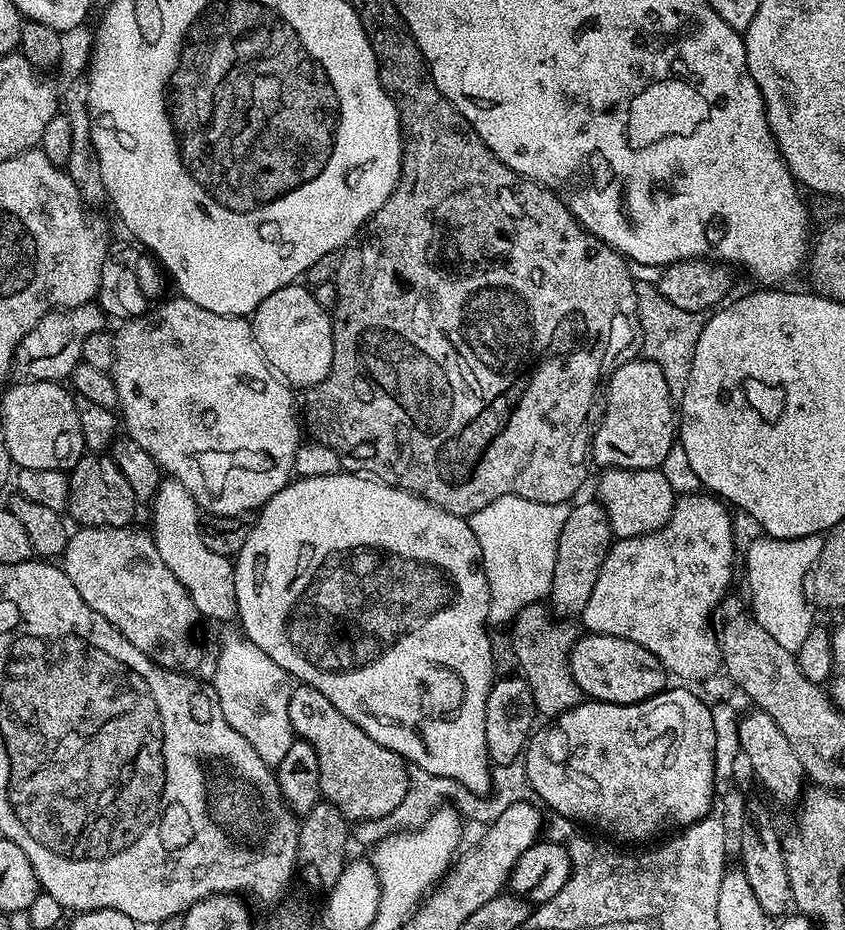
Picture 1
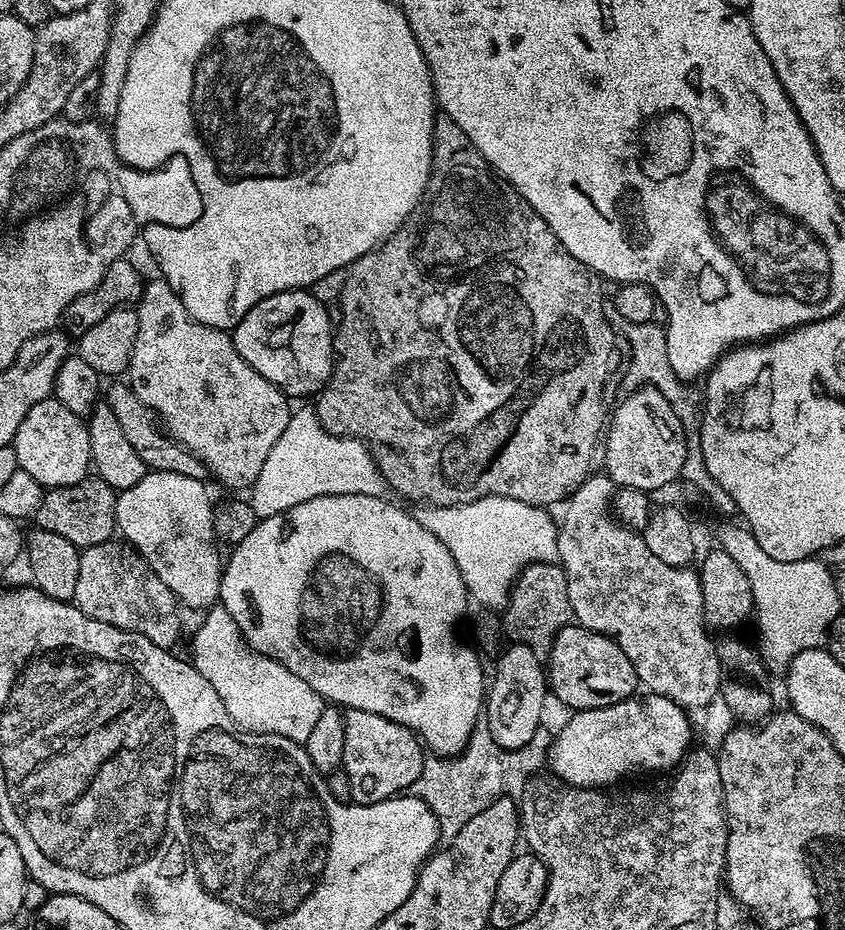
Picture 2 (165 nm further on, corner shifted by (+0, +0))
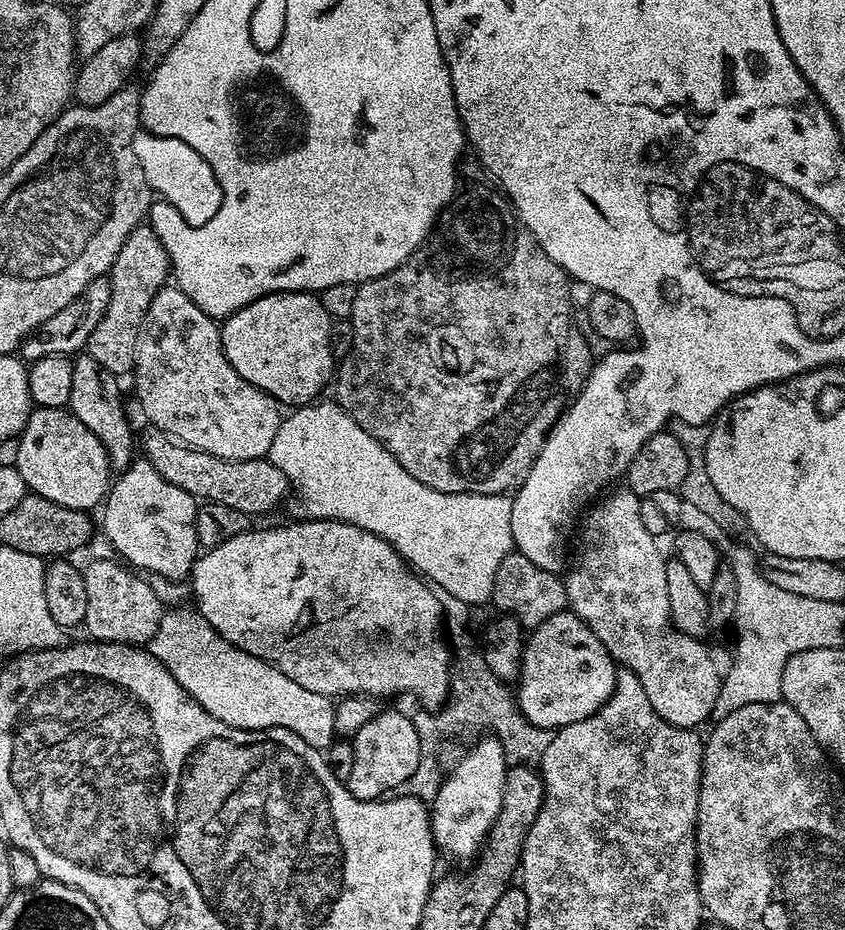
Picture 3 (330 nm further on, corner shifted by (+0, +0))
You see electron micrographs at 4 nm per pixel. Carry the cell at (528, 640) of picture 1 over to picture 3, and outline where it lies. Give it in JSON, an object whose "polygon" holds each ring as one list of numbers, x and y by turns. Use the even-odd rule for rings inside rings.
{"polygon":[[519,550,508,552,495,574,491,603,499,611,514,616,526,630,535,630,542,622,567,609,567,583,561,575,536,566]]}

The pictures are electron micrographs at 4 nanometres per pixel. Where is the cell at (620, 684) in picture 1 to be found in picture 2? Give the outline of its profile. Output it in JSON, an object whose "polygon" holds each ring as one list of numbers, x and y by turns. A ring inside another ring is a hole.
{"polygon":[[571,622,554,638,552,650,546,657,546,684,568,707,568,710,581,708,605,708,629,699,638,688,636,671,622,654,622,650,609,636,581,628]]}

